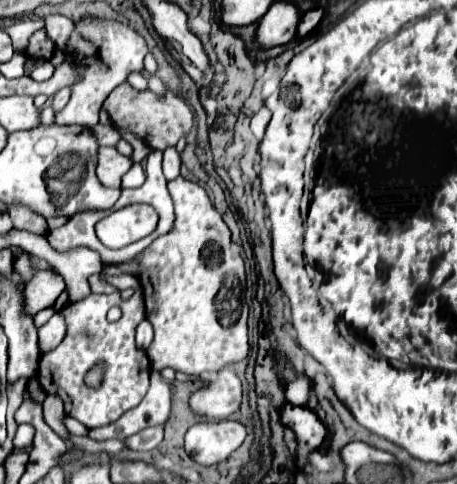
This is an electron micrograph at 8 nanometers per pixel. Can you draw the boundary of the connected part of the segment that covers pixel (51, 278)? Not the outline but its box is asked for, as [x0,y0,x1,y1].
[24,270,64,314]

